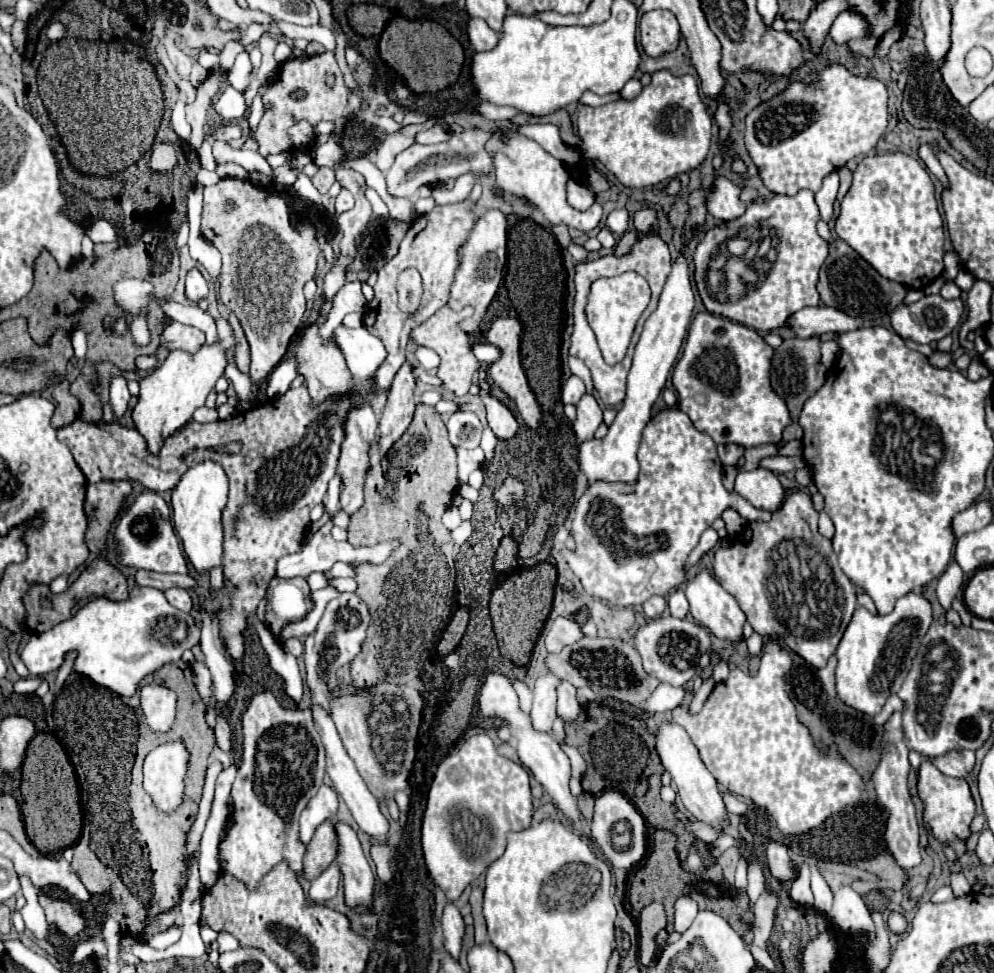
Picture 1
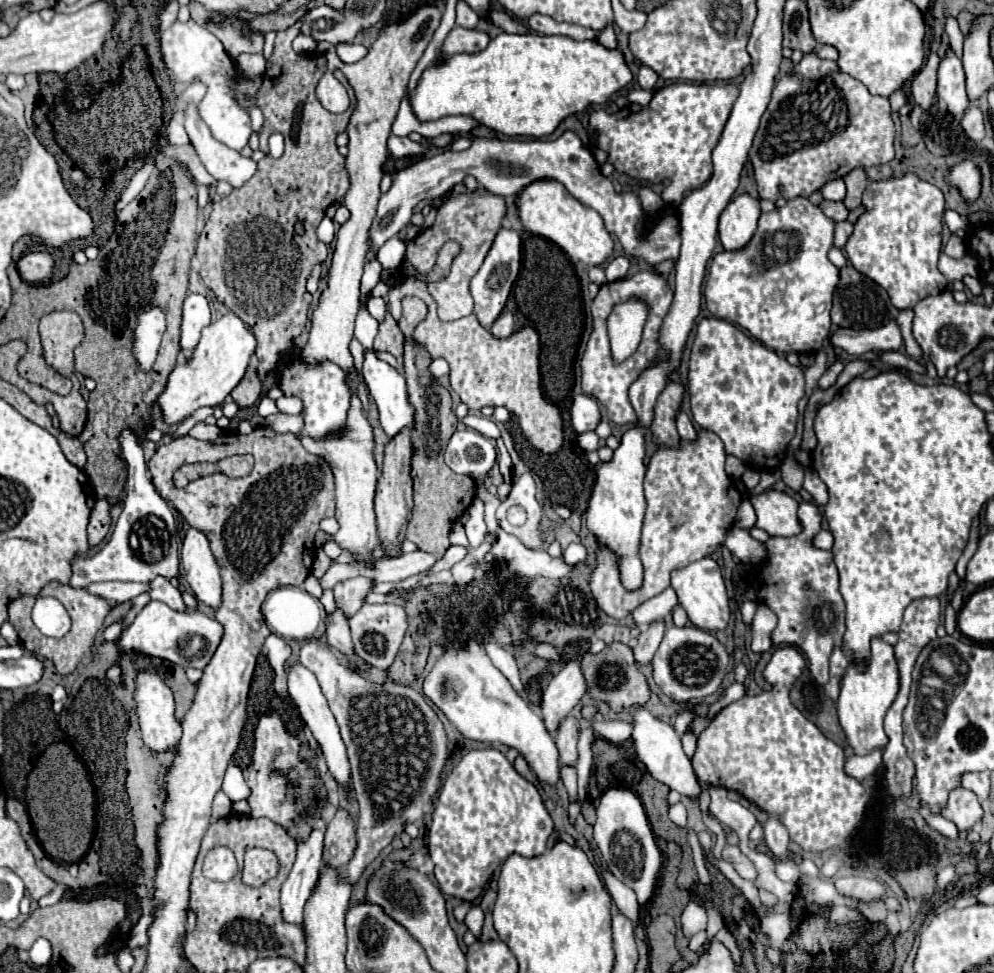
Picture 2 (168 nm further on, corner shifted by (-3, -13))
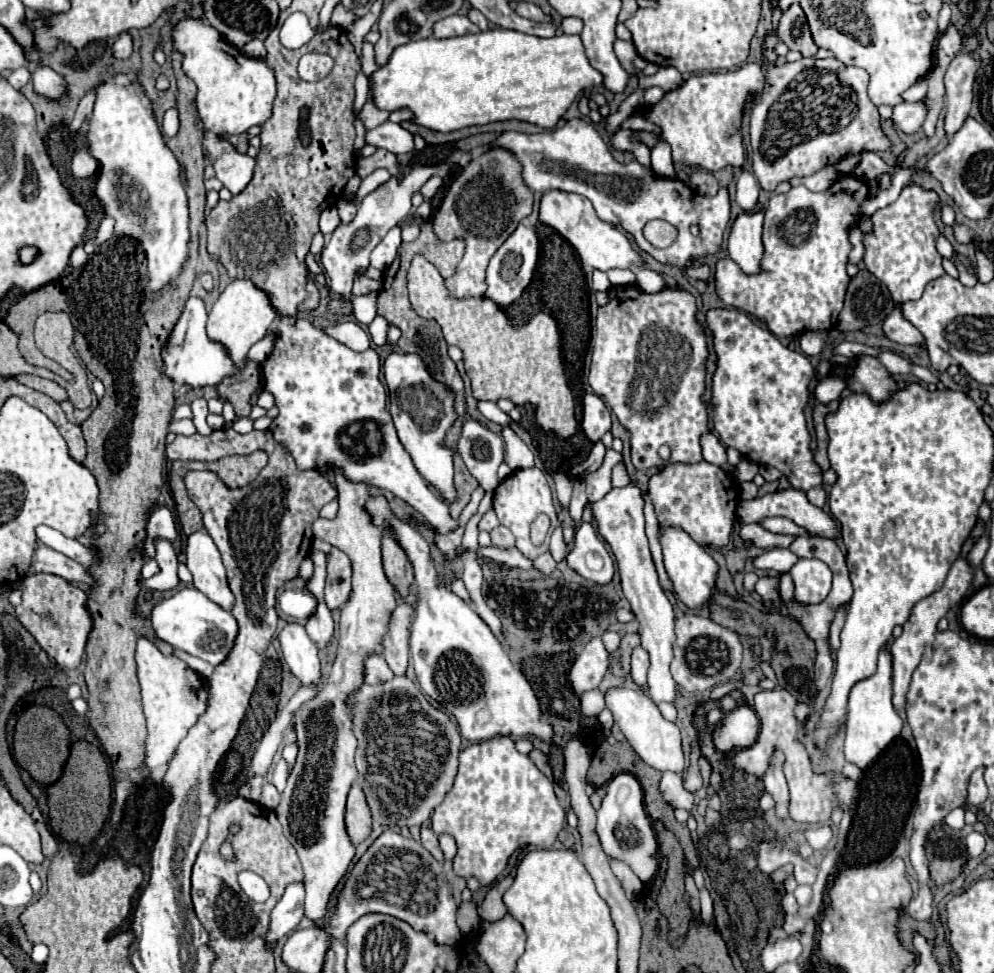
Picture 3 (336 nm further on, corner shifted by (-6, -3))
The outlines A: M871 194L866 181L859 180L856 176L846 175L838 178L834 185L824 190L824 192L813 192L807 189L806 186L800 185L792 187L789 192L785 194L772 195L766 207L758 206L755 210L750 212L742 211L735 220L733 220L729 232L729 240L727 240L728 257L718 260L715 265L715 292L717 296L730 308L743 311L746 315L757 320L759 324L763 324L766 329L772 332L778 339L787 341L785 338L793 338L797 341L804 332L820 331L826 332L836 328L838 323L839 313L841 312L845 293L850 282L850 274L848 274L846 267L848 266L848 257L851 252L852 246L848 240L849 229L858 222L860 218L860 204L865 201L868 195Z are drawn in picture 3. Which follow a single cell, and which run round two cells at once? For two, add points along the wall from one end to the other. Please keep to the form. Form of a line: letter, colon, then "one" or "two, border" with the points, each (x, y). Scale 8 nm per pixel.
A: two, border (766, 207), (763, 211), (763, 250), (758, 271), (754, 274), (746, 273), (728, 257)

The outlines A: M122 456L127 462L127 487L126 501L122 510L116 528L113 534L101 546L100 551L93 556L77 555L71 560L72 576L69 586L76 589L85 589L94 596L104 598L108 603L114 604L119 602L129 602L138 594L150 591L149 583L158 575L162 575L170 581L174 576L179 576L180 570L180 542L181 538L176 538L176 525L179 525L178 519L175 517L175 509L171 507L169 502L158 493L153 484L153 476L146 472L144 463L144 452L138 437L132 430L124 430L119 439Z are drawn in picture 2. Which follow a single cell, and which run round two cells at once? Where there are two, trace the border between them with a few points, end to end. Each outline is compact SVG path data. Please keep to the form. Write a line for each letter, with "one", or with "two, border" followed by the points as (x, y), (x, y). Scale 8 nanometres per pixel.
A: two, border (148, 584), (140, 581), (104, 580), (89, 583), (84, 588)

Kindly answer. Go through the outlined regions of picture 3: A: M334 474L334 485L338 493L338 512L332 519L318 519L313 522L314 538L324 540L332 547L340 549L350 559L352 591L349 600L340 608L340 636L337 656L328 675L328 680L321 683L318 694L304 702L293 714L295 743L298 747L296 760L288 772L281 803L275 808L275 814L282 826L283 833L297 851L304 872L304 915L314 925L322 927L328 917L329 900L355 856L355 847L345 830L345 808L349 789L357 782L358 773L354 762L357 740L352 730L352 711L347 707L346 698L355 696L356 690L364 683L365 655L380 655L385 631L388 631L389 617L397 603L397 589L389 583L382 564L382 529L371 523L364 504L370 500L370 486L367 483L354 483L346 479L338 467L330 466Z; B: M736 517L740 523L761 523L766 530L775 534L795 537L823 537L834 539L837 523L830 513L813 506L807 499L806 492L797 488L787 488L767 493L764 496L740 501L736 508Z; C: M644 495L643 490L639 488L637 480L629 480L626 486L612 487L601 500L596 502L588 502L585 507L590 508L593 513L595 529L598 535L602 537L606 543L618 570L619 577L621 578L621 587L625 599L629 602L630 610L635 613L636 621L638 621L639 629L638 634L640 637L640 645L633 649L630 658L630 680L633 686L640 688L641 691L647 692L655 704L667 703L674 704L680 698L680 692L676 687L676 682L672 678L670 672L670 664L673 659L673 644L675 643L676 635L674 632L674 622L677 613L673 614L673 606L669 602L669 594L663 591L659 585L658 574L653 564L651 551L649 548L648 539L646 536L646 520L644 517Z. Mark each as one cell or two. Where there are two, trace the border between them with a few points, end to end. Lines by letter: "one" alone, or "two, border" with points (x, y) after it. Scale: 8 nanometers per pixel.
A: one
B: two, border (759, 522), (763, 518), (771, 516), (787, 517), (804, 527), (812, 535)
C: two, border (639, 645), (649, 657), (646, 673), (646, 690)

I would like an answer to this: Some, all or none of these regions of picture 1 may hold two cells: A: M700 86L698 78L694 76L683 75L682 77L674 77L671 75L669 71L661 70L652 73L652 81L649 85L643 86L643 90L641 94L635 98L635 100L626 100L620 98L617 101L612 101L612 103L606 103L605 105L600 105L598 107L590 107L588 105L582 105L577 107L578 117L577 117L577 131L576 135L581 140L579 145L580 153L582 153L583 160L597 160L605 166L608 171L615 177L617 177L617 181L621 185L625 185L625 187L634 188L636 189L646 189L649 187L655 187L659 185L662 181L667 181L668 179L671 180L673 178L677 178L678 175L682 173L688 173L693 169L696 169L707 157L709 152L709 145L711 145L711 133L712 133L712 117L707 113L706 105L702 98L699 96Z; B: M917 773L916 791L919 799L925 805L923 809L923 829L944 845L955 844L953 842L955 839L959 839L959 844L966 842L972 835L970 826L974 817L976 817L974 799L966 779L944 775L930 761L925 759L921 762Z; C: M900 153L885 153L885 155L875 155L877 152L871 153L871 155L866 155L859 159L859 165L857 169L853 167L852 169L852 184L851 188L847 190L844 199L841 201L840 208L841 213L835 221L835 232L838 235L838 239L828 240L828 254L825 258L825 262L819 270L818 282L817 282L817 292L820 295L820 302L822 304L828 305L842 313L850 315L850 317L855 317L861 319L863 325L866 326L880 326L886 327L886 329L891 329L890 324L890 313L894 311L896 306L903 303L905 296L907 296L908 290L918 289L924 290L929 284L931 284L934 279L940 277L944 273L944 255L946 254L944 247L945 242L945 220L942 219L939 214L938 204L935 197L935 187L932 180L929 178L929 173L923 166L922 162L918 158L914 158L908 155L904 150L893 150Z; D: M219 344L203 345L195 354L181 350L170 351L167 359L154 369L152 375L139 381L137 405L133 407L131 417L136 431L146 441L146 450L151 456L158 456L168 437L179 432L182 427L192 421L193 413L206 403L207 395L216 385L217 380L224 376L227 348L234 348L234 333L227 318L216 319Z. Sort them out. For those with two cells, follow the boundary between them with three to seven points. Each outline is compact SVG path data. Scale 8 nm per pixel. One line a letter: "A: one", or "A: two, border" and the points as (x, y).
A: one
B: one
C: two, border (839, 238), (854, 248), (882, 276), (897, 280), (908, 289)
D: one

